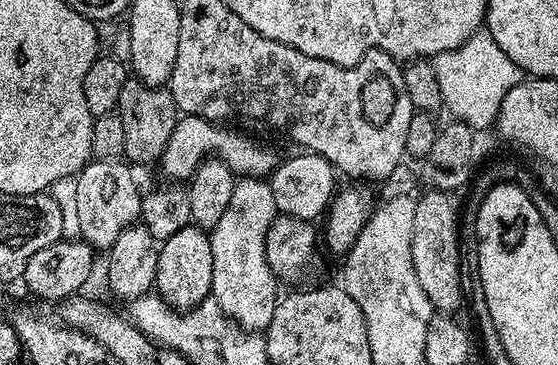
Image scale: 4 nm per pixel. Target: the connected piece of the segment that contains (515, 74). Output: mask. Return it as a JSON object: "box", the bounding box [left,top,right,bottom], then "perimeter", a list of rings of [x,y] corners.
{"box":[433,32,521,132],"perimeter":[[[486,32],[475,34],[457,48],[436,54],[433,65],[437,84],[441,84],[446,113],[451,113],[452,119],[463,122],[476,132],[482,132],[494,123],[509,88],[521,81],[519,67],[505,56],[505,52],[501,52],[501,48],[497,48],[497,40]]]}

